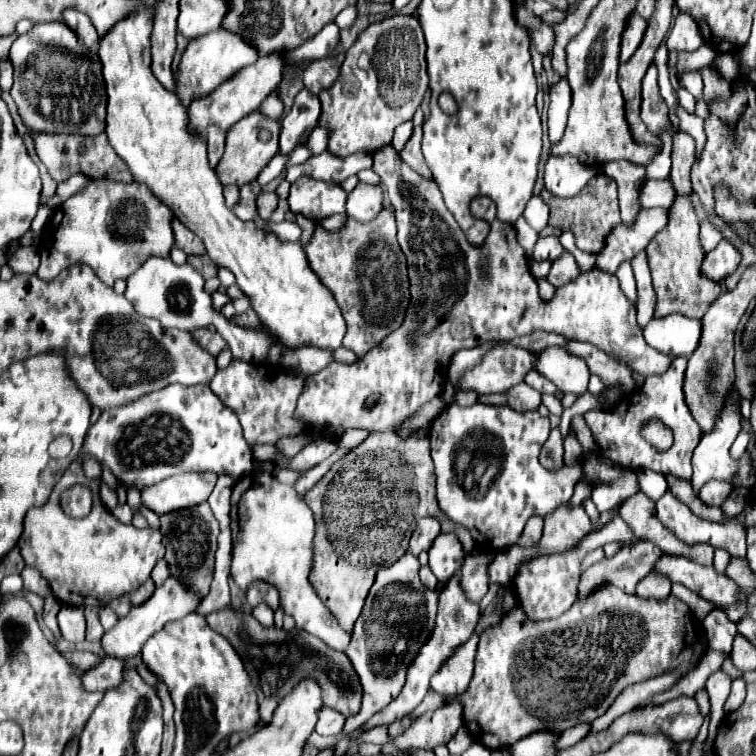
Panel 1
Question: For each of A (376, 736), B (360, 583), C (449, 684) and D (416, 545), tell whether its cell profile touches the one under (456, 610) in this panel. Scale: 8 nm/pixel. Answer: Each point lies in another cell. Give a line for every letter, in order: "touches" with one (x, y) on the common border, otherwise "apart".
A: touches (376, 726)
B: apart
C: touches (445, 658)
D: apart

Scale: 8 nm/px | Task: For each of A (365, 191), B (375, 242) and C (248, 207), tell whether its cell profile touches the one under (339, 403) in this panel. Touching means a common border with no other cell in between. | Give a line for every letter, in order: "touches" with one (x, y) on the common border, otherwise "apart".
A: touches (384, 191)
B: touches (408, 287)
C: apart

